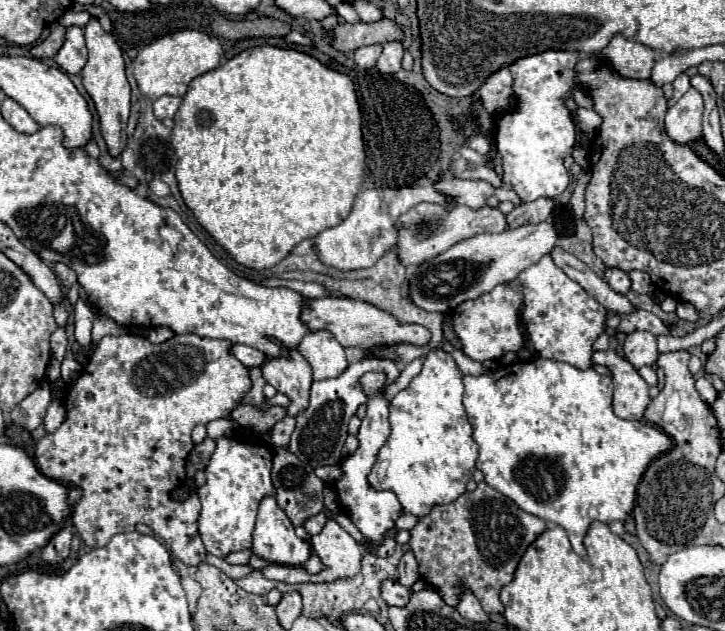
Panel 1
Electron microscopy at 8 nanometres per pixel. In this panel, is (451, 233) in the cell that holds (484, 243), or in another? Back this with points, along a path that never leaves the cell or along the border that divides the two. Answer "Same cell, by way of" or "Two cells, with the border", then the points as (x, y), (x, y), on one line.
Two cells, with the border (435, 256), (442, 254), (442, 252), (445, 252), (448, 248), (462, 240), (473, 238), (478, 234), (503, 232), (507, 229)

